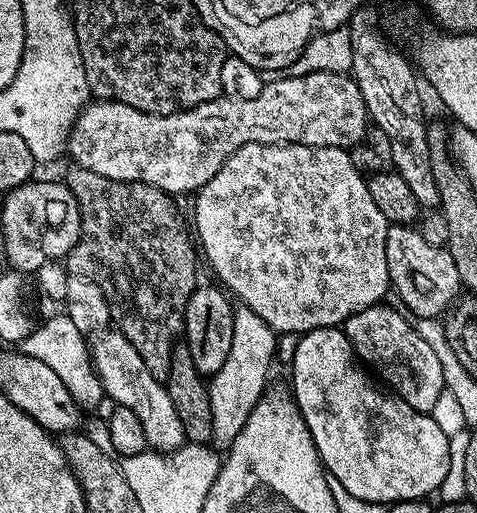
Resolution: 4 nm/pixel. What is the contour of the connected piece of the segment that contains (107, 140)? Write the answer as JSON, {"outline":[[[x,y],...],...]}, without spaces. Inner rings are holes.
{"outline":[[[313,72],[301,76],[284,76],[276,82],[268,81],[261,96],[253,100],[233,100],[217,97],[211,102],[194,106],[192,110],[178,110],[175,114],[146,114],[129,104],[110,100],[95,100],[90,103],[75,121],[67,150],[72,163],[97,172],[97,176],[109,176],[109,180],[144,182],[172,196],[190,195],[198,192],[241,148],[250,142],[266,146],[296,142],[302,146],[341,146],[350,148],[367,137],[369,119],[367,105],[357,88],[354,77],[346,73],[330,74]]]}

